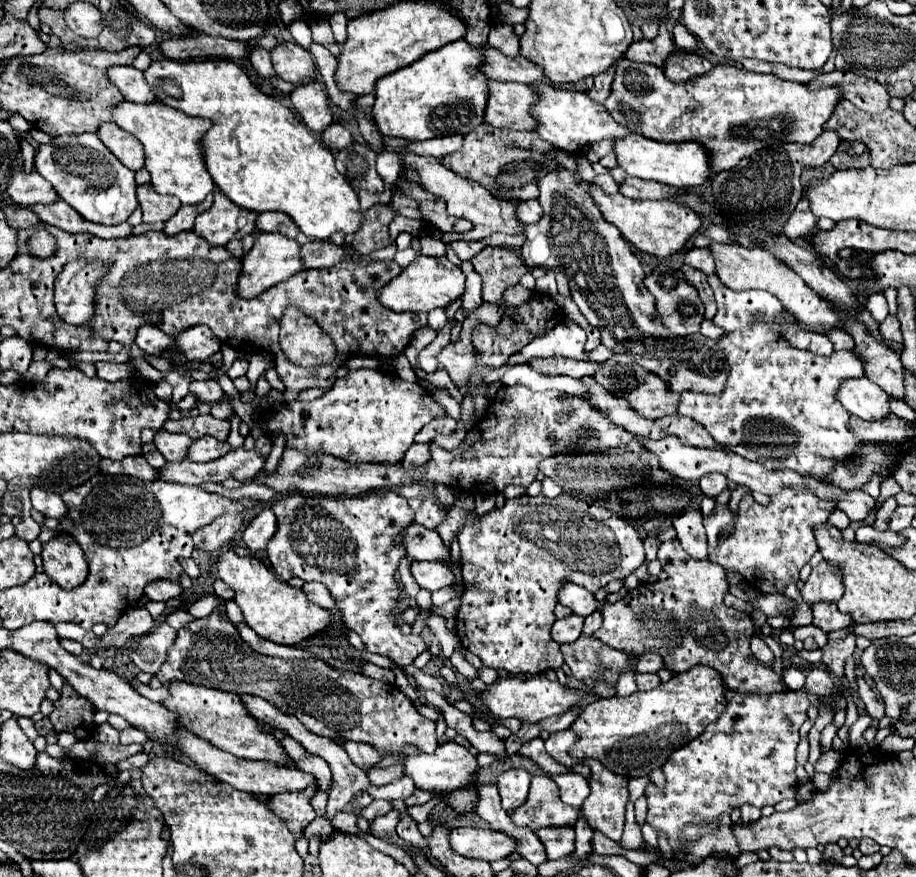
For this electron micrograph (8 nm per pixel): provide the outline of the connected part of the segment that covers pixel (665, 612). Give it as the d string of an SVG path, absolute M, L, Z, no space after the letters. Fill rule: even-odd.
M677 539L659 547L657 559L667 573L667 579L655 583L643 583L629 591L623 599L599 607L603 625L595 631L595 637L613 649L627 653L661 653L665 657L665 669L671 673L683 673L693 665L715 667L729 689L739 693L783 693L791 691L783 679L757 661L751 661L749 649L751 631L755 631L749 615L731 609L723 603L729 591L725 569L721 565L691 559Z

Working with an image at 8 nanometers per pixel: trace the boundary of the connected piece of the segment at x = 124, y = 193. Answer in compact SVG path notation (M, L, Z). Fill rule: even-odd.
M95 133L61 135L47 145L39 145L35 155L35 167L45 177L61 199L65 199L87 221L101 225L119 225L135 211L135 173L129 171Z

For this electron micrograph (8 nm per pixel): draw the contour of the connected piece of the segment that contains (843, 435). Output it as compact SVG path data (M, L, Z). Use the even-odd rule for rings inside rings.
M753 315L749 327L719 337L717 347L727 355L731 367L725 389L715 395L681 393L675 413L695 419L723 449L757 461L765 465L765 469L791 469L815 479L827 479L839 463L853 461L863 443L849 427L851 415L845 413L843 405L837 401L837 389L843 381L863 377L863 363L853 351L833 351L829 357L819 357L811 351L797 349L771 325L773 323L765 321L761 315Z

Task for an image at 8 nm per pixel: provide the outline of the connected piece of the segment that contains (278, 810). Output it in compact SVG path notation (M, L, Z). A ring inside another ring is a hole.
M317 787L305 789L305 793L279 793L265 803L277 817L287 823L287 829L293 833L293 837L299 839L303 829L315 819L315 809L311 805L315 793Z

